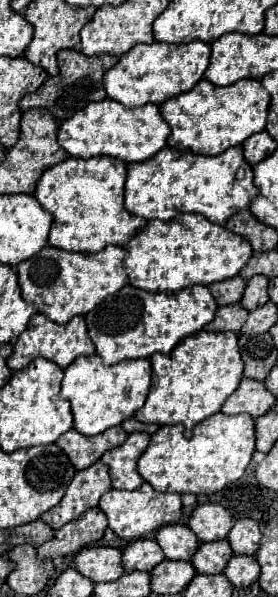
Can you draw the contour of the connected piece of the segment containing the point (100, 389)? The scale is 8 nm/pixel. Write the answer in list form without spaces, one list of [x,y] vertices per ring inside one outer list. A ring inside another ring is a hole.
[[[97,354],[79,356],[69,364],[63,378],[61,396],[71,402],[75,416],[75,430],[81,434],[99,434],[111,426],[123,424],[147,400],[147,390],[151,386],[151,362],[149,360],[129,360],[115,366],[101,362]]]

